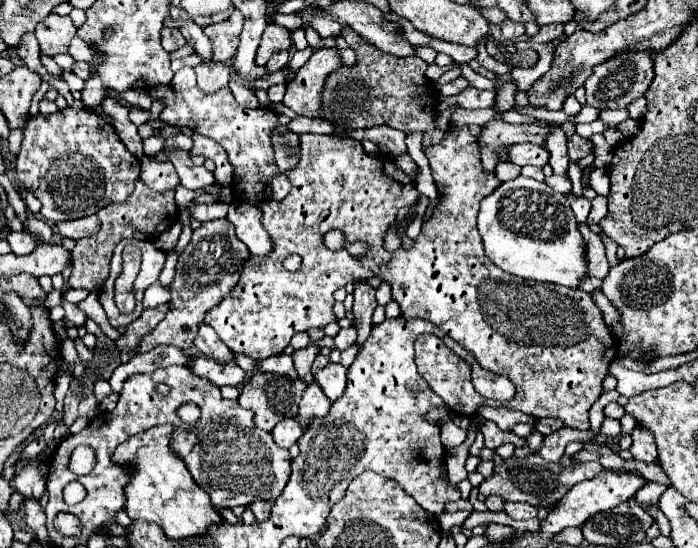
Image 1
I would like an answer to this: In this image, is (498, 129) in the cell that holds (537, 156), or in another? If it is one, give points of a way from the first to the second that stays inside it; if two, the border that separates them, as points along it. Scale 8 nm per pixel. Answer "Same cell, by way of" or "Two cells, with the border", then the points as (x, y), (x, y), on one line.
Two cells, with the border (509, 146), (525, 142), (541, 145)

